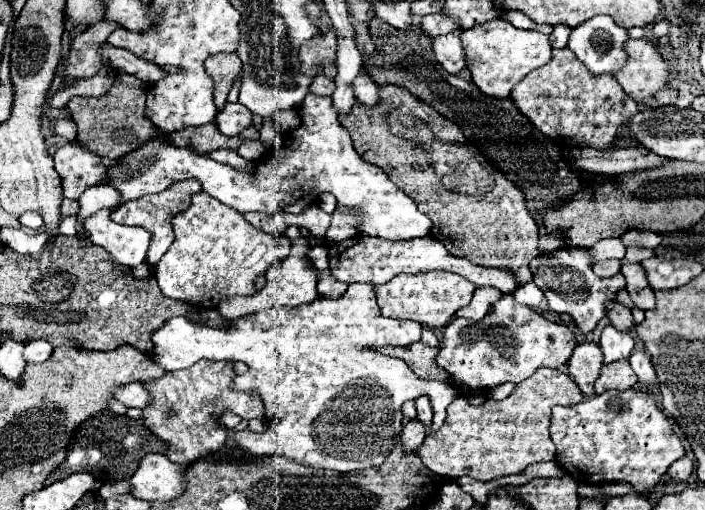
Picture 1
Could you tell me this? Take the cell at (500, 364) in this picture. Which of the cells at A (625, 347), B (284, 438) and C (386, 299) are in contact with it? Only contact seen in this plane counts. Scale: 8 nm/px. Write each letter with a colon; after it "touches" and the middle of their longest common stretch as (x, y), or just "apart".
A: apart
B: touches (454, 386)
C: touches (449, 321)

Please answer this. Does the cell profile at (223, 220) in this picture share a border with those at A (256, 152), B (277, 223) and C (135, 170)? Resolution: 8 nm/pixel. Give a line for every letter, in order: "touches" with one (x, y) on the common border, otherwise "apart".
A: apart
B: touches (260, 229)
C: touches (222, 202)

